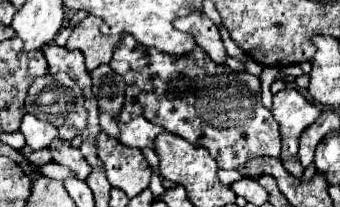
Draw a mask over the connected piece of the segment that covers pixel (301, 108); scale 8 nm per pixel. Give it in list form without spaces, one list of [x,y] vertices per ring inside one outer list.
[[[287,86],[273,96],[271,112],[281,130],[281,160],[291,160],[297,156],[301,132],[321,116],[321,108],[311,104],[297,88]]]

